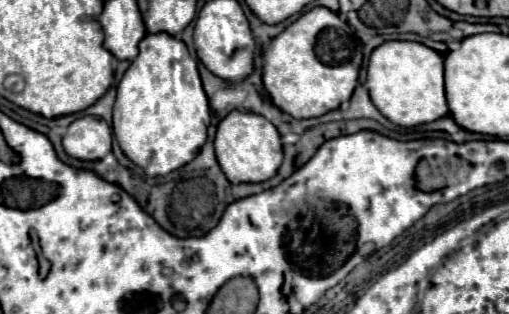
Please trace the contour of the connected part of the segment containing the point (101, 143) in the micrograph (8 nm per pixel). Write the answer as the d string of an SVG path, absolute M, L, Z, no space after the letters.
M85 115L75 119L67 127L63 147L75 159L95 161L103 159L111 151L111 141L113 141L111 127L103 119L95 115Z

